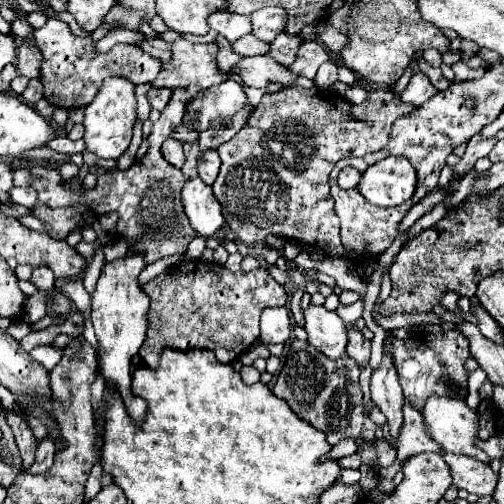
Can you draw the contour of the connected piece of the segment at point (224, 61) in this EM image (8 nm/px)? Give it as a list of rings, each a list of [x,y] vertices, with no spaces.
[[[217,35],[213,43],[219,47],[219,51],[217,51],[217,63],[219,63],[219,67],[225,69],[225,71],[229,71],[229,67],[233,67],[241,59],[241,55],[233,53],[231,43],[225,37],[221,37],[221,35]]]

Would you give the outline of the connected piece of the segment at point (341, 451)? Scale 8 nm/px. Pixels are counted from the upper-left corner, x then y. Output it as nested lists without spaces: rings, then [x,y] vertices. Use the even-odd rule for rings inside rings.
[[[343,439],[343,441],[339,441],[337,445],[331,447],[331,451],[327,453],[327,459],[341,459],[341,457],[347,457],[355,451],[357,451],[355,439]]]

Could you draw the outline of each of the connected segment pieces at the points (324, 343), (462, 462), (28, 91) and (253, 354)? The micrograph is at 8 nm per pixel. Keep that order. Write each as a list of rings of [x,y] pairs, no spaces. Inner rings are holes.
[[[309,305],[303,311],[303,315],[305,315],[303,329],[309,335],[307,337],[309,345],[317,347],[331,359],[343,357],[347,347],[347,329],[343,319],[337,313],[327,311],[323,305],[321,307]]]
[[[443,453],[443,459],[451,469],[453,485],[457,489],[465,489],[467,493],[475,493],[479,497],[493,495],[497,475],[491,471],[489,465],[481,463],[475,457],[469,457],[469,455]]]
[[[31,79],[21,96],[25,103],[35,106],[42,98],[44,98],[43,91],[44,88],[40,79]]]
[[[253,345],[245,355],[241,355],[241,361],[243,361],[243,365],[249,365],[249,363],[253,363],[257,357],[267,359],[267,357],[269,357],[269,351],[267,351],[263,345]]]

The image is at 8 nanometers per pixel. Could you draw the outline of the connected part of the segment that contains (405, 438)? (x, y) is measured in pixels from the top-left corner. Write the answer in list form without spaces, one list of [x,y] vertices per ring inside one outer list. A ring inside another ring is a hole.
[[[405,399],[405,403],[403,403],[403,427],[399,431],[399,443],[397,443],[397,459],[391,467],[387,467],[387,473],[395,477],[401,471],[405,459],[409,459],[417,453],[423,453],[423,451],[439,453],[441,447],[425,433],[423,417],[415,409],[415,405],[407,403],[407,399]]]

